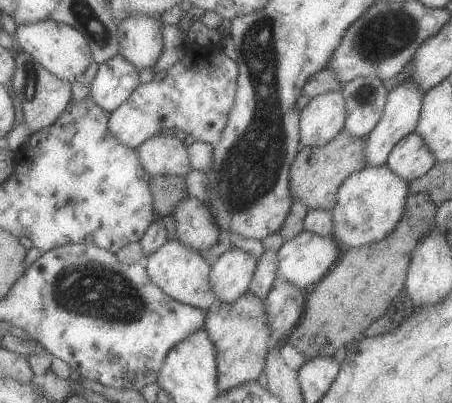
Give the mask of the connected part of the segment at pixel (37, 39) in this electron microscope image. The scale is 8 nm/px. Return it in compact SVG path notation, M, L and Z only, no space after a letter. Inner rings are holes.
M56 20L19 25L16 39L24 51L32 54L44 67L58 75L61 80L70 83L83 78L84 73L92 67L92 63L95 61L92 43L84 35L84 32L72 27L70 24L60 23Z

